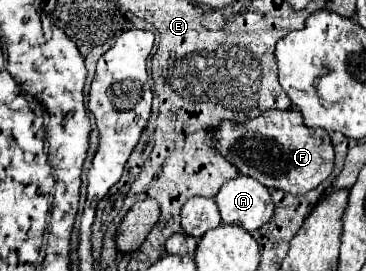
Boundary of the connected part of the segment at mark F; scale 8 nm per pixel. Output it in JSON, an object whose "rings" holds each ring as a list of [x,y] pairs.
{"rings":[[[265,110],[263,114],[237,124],[221,120],[207,130],[213,148],[235,168],[259,180],[267,188],[281,188],[289,194],[307,194],[317,188],[333,172],[333,144],[323,128],[309,128],[303,124],[299,110]]]}

